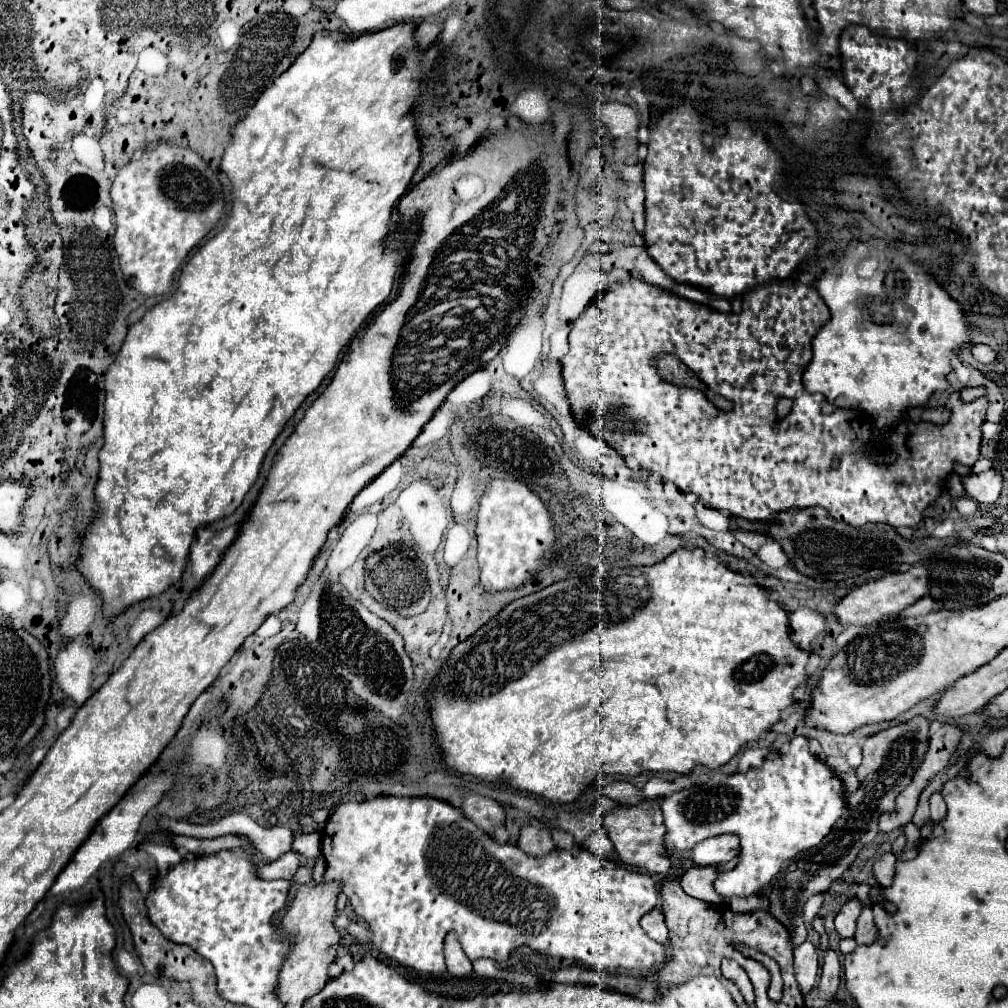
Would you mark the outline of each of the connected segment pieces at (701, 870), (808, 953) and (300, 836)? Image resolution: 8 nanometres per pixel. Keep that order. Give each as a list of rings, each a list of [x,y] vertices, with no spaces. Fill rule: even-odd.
[[[694,866],[688,868],[682,874],[682,888],[686,894],[708,902],[709,904],[719,905],[723,902],[721,896],[716,896],[712,888],[712,880],[716,878],[716,868],[714,866]]]
[[[802,942],[794,948],[794,970],[802,994],[808,994],[814,988],[818,974],[818,950],[812,942]]]
[[[300,830],[294,832],[294,842],[292,842],[294,852],[308,858],[316,858],[320,854],[320,846],[322,846],[322,836],[318,832],[312,832],[312,834],[306,834]]]

